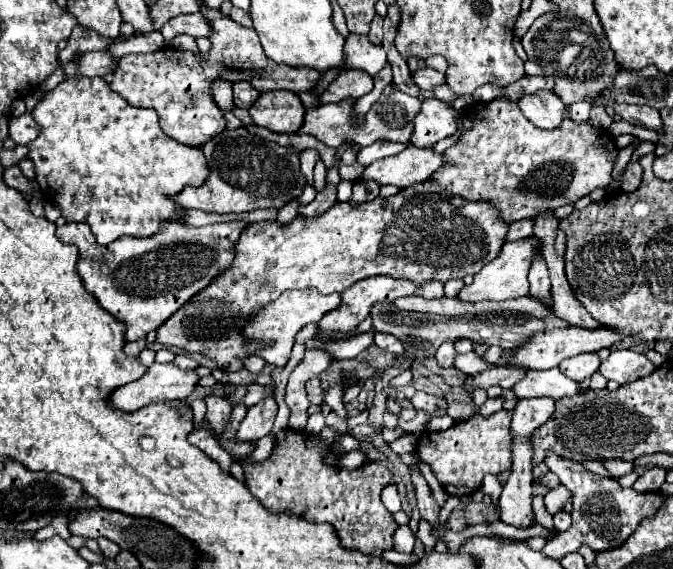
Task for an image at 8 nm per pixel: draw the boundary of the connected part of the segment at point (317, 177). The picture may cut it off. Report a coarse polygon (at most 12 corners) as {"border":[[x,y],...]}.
{"border":[[323,160],[314,168],[313,186],[317,192],[326,186],[326,167]]}

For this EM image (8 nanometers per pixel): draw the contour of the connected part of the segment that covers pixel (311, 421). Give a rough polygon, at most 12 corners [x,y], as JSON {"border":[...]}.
{"border":[[321,413],[308,417],[305,431],[318,435],[325,427]]}

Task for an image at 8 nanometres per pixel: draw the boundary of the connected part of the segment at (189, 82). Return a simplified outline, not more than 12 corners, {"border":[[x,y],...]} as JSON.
{"border":[[221,10],[211,50],[119,60],[111,88],[203,146],[225,130],[211,82],[313,90],[321,74],[271,62]]}

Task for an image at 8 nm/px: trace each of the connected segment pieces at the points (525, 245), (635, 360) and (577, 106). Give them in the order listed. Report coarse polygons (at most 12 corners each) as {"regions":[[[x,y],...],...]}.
{"regions":[[[531,236],[501,254],[459,292],[463,302],[529,294],[529,268],[541,254]],[[615,350],[601,362],[607,380],[627,384],[651,374],[645,354]],[[587,102],[569,106],[569,117],[576,123],[587,121],[592,106]]]}

